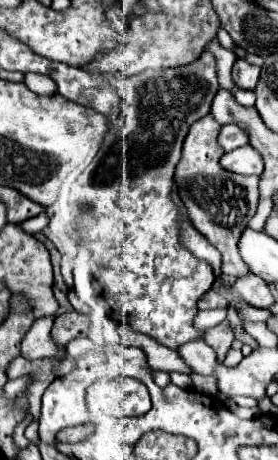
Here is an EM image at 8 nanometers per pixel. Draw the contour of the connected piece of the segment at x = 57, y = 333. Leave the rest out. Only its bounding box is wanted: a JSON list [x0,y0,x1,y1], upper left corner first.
[52,312,88,348]

